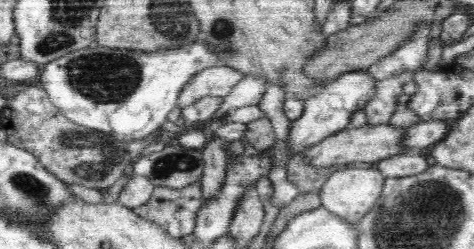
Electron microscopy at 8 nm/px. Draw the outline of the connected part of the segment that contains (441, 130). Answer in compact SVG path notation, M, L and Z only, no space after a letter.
M445 120L420 121L418 124L405 129L401 144L405 150L427 150L435 143L440 142L448 134L448 124Z

